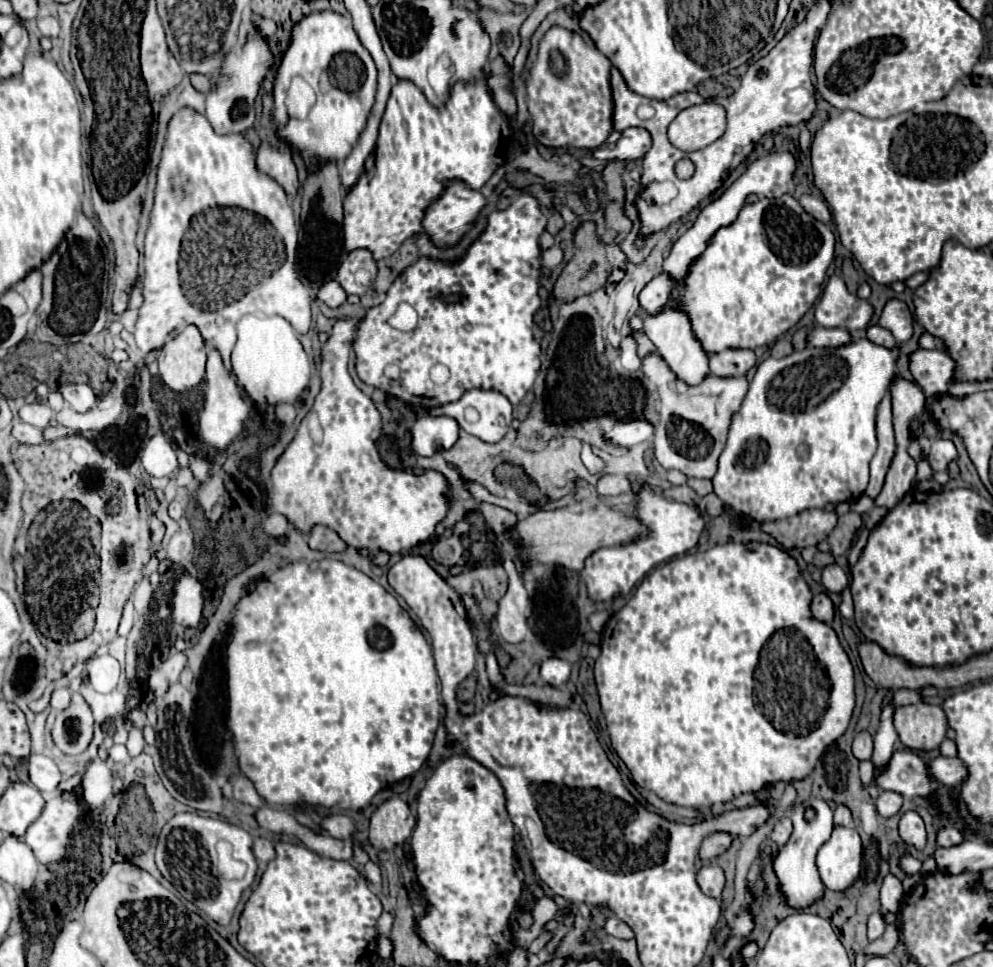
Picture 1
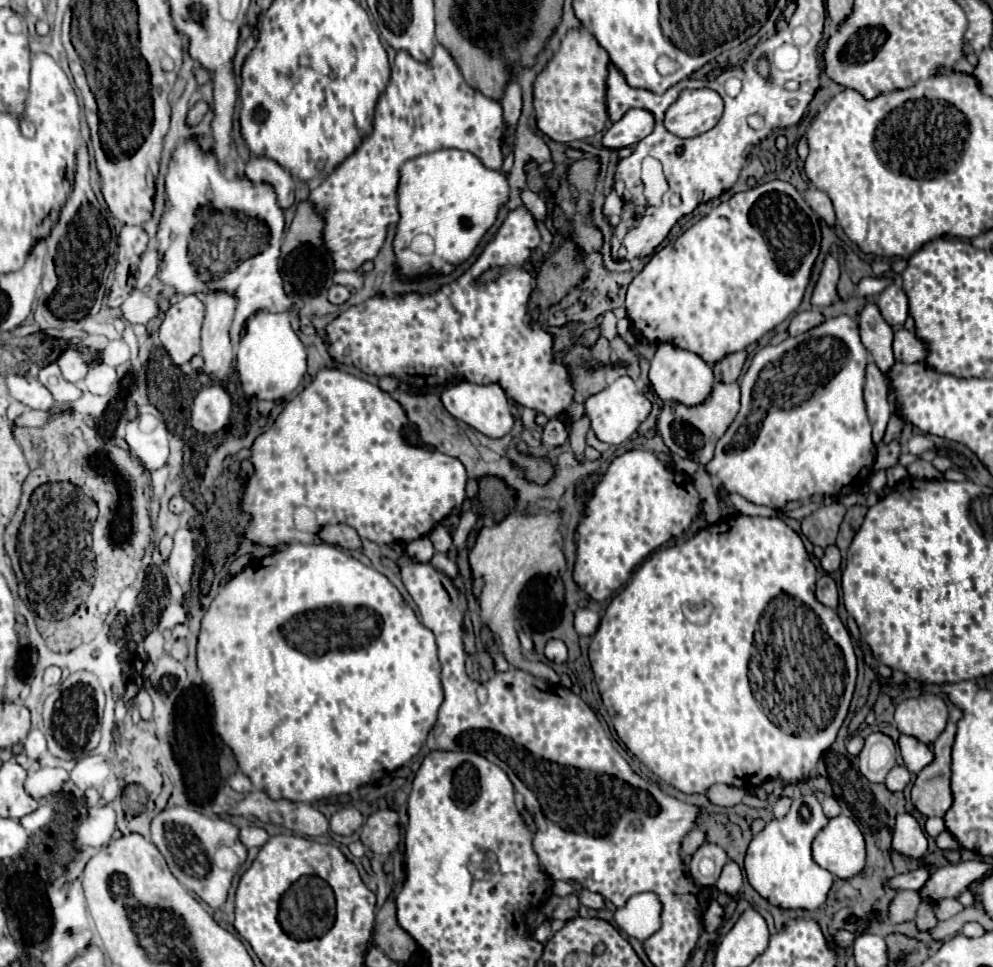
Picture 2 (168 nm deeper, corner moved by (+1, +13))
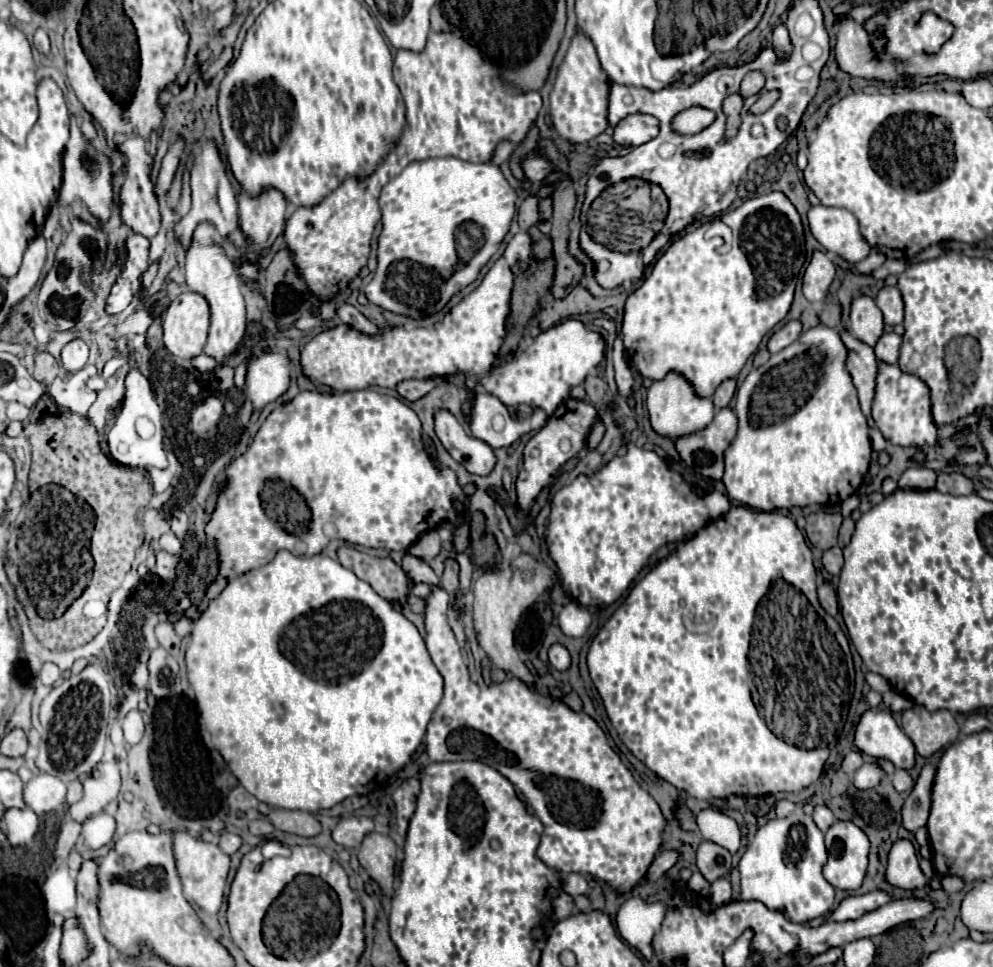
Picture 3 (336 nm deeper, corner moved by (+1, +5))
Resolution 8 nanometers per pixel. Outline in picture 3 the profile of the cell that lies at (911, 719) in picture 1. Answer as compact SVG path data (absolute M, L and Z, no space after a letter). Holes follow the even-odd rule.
M920 704L902 712L902 730L924 758L930 758L934 752L952 744L960 732L950 710L928 712Z

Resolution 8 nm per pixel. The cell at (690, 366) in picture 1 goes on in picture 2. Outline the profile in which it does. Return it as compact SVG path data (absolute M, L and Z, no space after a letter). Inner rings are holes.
M662 342L658 344L658 350L650 362L650 384L662 402L680 402L684 406L698 406L712 392L714 376L712 368L700 356Z

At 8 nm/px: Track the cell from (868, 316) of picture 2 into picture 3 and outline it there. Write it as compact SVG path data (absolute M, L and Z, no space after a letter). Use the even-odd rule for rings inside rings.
M854 298L850 312L850 334L868 346L876 346L876 342L884 334L882 312L872 298Z

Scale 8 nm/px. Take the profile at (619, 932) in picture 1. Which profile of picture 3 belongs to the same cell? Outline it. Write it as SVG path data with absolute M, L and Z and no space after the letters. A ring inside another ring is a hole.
M566 874L564 876L564 892L570 896L580 896L588 892L588 882L582 874Z

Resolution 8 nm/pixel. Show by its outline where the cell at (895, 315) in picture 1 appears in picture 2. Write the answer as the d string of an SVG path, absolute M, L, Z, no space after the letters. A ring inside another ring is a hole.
M890 284L880 292L876 306L890 326L900 326L908 318L908 298L896 284Z

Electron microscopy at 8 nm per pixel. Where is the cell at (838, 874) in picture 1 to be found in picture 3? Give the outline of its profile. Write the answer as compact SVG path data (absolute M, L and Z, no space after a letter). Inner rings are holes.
M836 822L826 832L828 860L822 868L824 878L840 890L858 890L866 866L870 842L866 834L852 822Z

